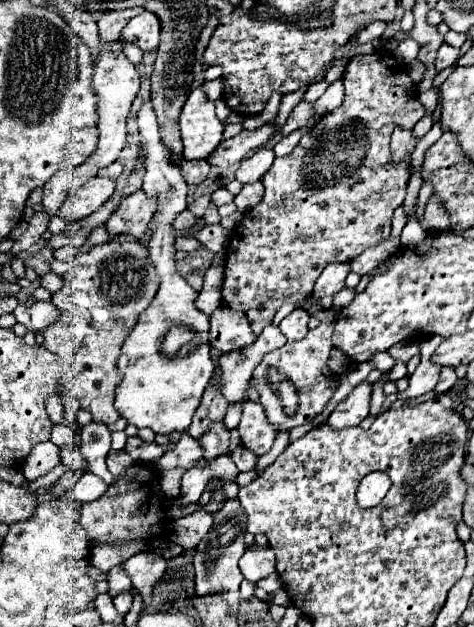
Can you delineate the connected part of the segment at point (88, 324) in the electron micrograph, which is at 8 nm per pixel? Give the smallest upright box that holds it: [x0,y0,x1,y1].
[43,239,159,431]

